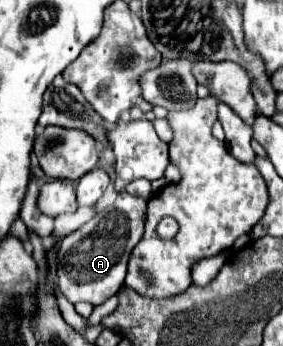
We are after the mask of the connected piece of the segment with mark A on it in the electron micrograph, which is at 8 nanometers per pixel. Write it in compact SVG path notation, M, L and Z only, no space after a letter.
M121 191L113 207L95 213L91 221L59 241L57 287L71 303L89 301L93 305L101 305L107 297L123 287L129 255L143 237L145 205L147 201Z

